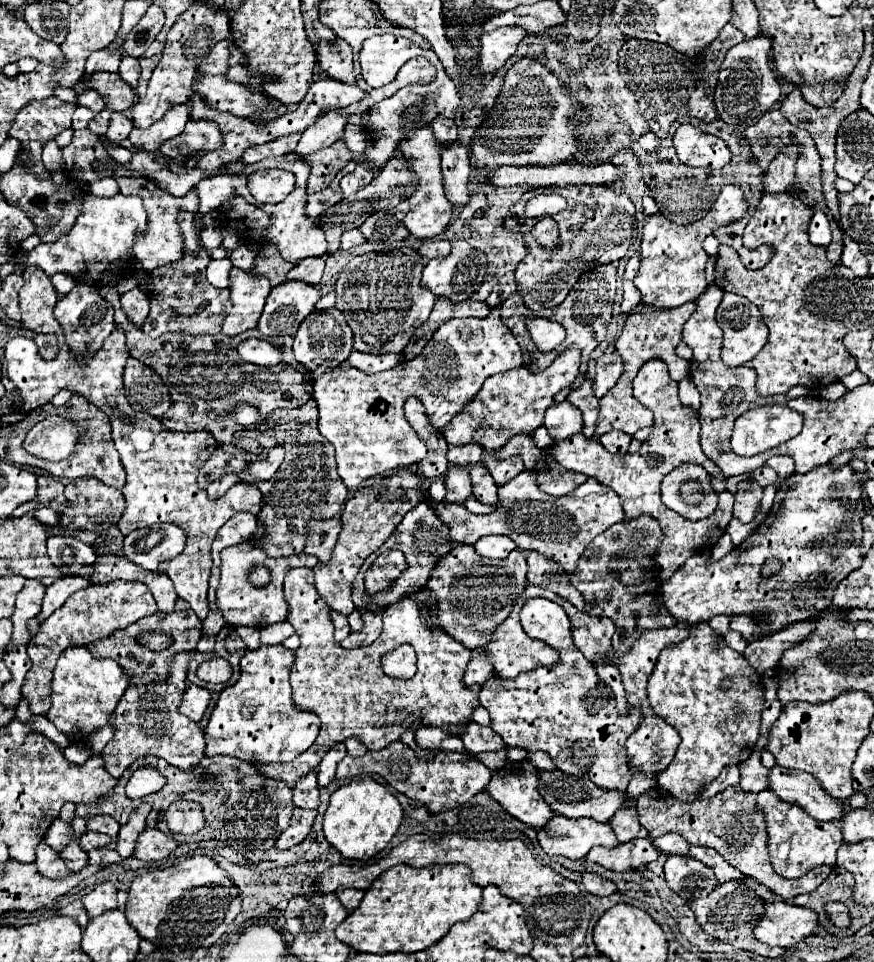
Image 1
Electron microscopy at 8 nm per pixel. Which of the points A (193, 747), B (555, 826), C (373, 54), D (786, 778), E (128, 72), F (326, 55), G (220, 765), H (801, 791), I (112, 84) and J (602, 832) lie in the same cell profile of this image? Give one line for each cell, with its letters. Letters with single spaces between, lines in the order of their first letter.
A
B J
C
D H
E
F
G
I

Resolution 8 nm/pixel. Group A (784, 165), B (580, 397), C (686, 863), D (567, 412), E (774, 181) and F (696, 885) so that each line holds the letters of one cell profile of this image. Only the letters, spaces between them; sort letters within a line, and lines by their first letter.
A E
B
C F
D

